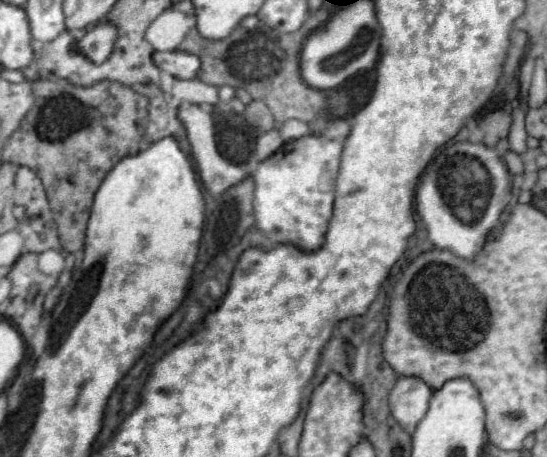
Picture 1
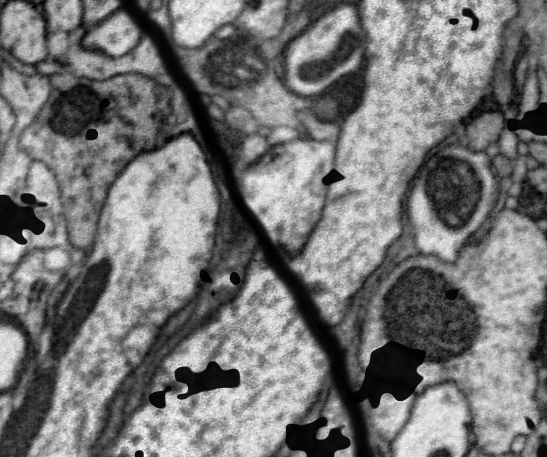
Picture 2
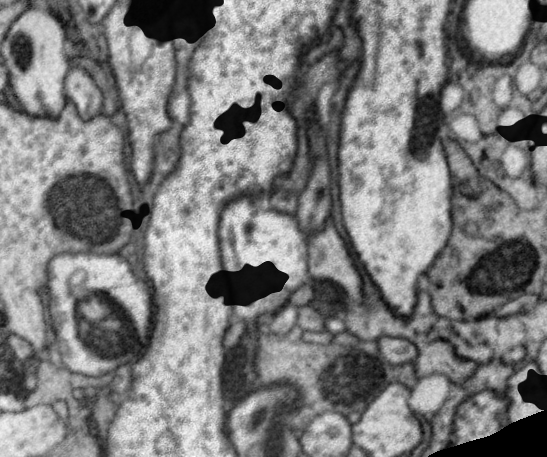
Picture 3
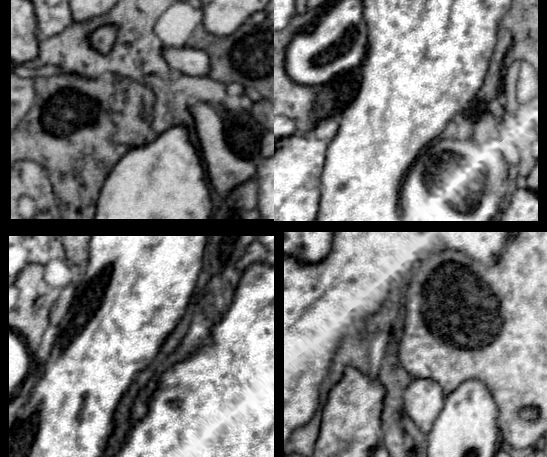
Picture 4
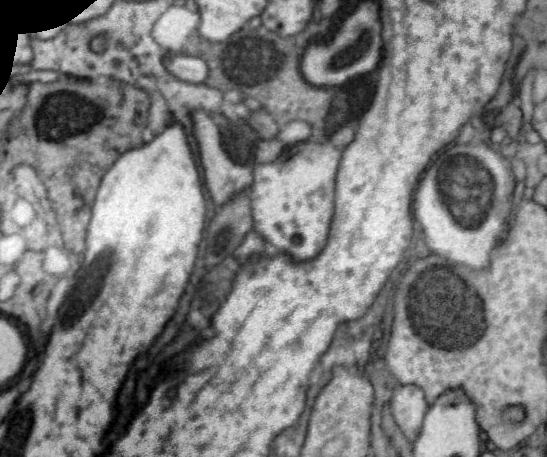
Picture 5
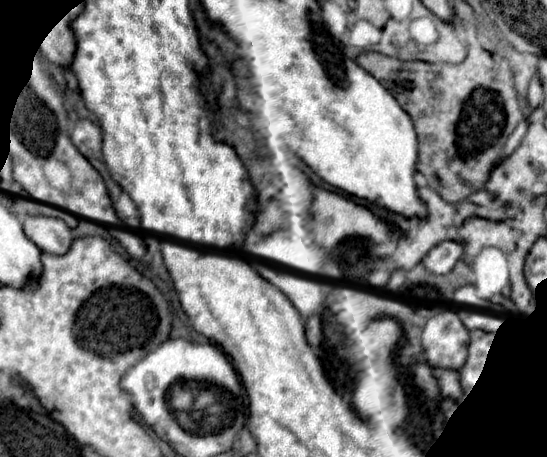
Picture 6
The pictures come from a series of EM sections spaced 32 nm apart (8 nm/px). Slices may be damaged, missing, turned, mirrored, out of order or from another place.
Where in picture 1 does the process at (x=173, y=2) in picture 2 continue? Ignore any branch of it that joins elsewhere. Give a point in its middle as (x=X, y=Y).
(x=223, y=1)

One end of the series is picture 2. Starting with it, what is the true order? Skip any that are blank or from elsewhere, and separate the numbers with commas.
2, 1, 4, 5, 6, 3

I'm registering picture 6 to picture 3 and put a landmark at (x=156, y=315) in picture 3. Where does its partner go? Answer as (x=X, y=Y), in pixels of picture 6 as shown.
(x=235, y=363)

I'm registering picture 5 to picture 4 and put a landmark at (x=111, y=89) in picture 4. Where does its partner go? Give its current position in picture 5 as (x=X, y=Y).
(x=105, y=94)

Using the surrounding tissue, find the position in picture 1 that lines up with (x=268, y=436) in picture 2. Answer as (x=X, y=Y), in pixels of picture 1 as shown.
(x=253, y=443)

